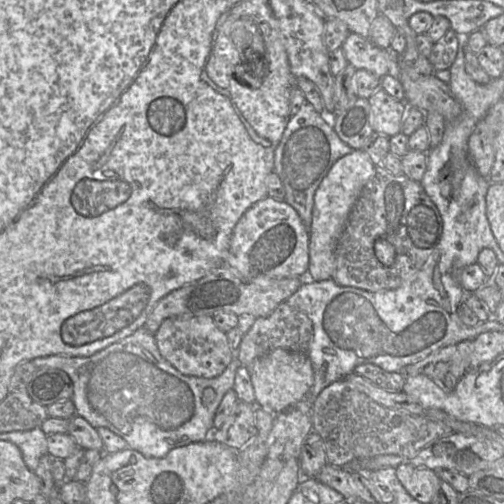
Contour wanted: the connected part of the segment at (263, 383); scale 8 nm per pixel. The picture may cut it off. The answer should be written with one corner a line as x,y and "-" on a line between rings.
275,349
253,361
248,369
259,409
283,412
306,397
314,385
314,371
305,353

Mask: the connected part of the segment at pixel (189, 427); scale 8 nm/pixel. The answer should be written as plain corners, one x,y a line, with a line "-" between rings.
144,327
89,357
50,355
26,362
32,362
34,367
58,368
67,372
74,383
71,400
76,412
96,428
107,427
120,435
128,448
153,458
164,457
174,448
206,440
217,409
224,396
233,389
237,370
242,366
239,359
234,358
223,373
213,378
182,374
163,358
154,335

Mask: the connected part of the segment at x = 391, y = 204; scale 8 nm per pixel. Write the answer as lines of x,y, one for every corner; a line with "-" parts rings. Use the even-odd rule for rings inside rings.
409,152
403,156
404,175
393,175
384,167
363,187
353,205
335,251
331,274
338,285
367,291
387,291
413,281
428,258
435,252
443,232
443,217
425,192
420,181
427,167
427,155
-
376,241
386,241
394,248
391,265
380,263
374,252

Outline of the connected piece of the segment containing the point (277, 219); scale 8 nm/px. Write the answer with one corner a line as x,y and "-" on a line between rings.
267,197
249,208
235,225
224,263
250,281
301,277
309,266
308,228
287,202

